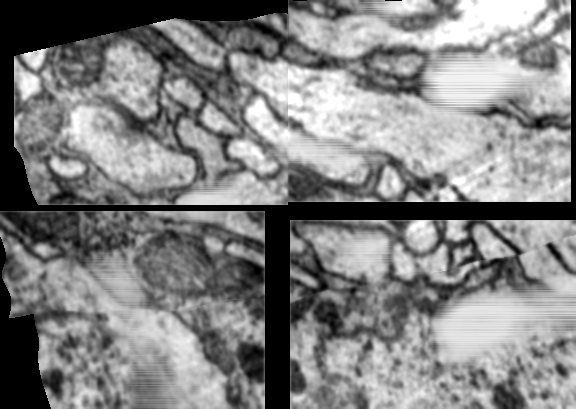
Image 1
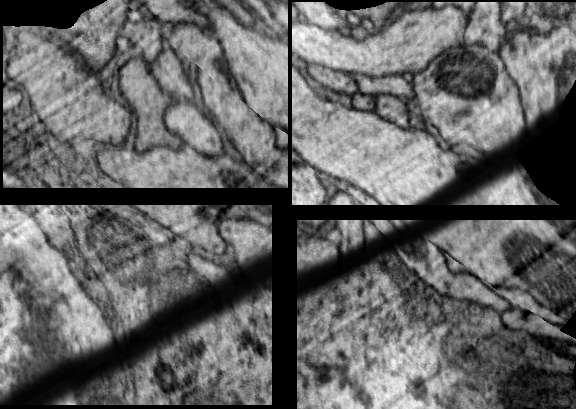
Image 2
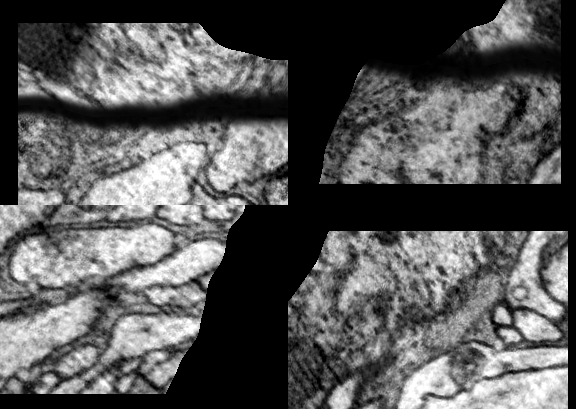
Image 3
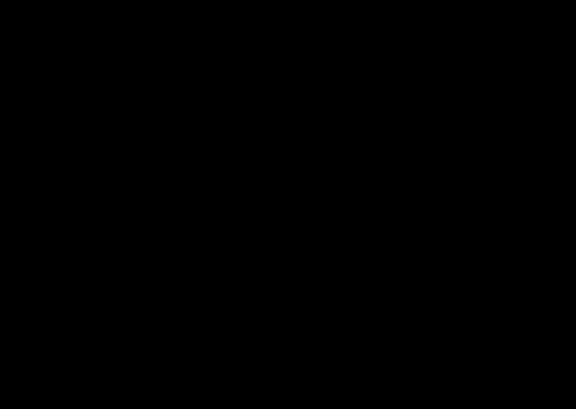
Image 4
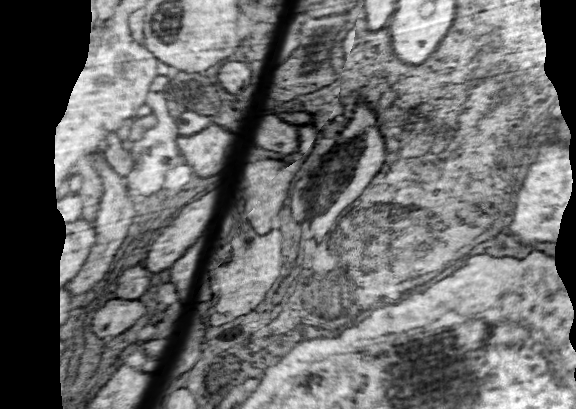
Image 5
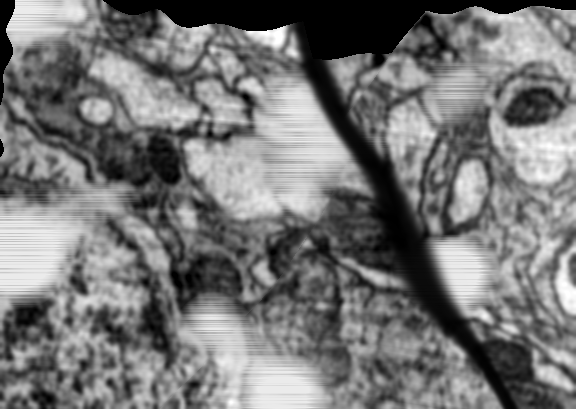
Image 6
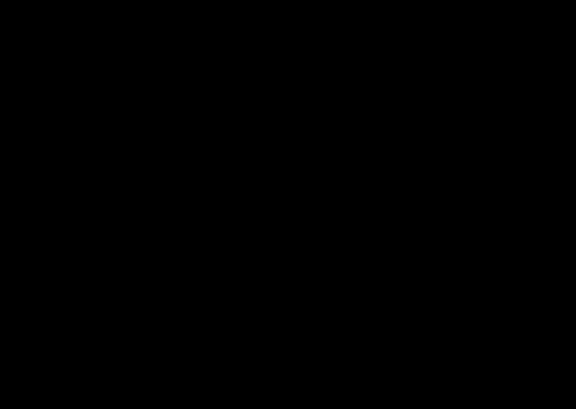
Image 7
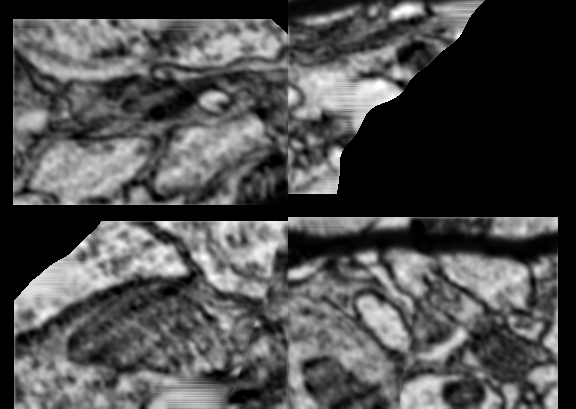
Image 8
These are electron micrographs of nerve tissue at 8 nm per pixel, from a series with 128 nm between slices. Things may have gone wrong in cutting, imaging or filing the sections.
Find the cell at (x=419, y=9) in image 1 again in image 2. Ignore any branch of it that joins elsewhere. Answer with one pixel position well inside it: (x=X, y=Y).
(x=321, y=14)

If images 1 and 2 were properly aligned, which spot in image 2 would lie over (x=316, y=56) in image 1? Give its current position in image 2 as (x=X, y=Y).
(x=264, y=18)

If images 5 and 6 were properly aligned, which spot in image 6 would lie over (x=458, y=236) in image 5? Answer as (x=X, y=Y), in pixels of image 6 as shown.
(x=284, y=352)

